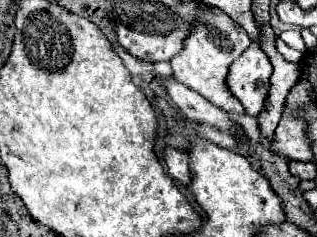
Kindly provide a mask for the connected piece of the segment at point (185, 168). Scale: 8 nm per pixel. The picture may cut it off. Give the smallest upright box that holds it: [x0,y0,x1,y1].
[164,148,194,184]

